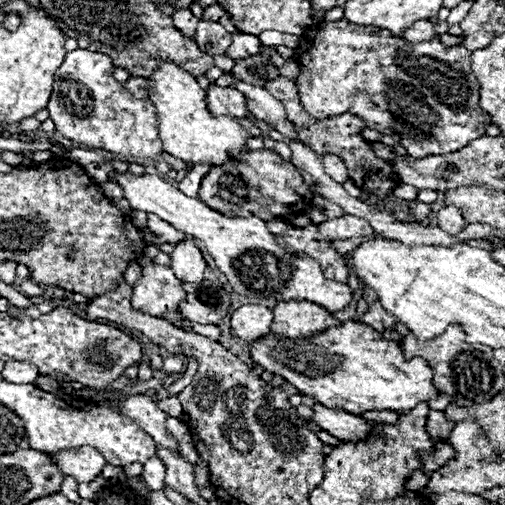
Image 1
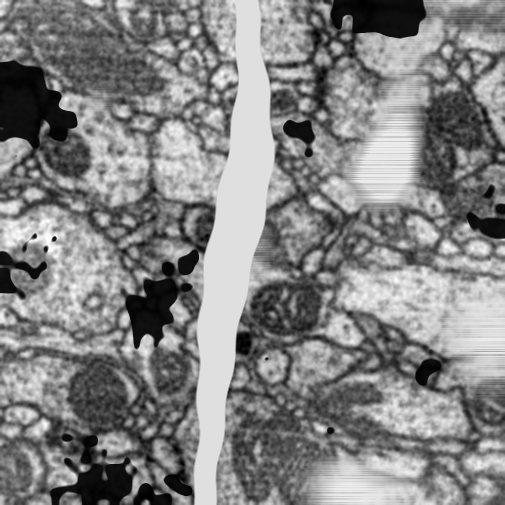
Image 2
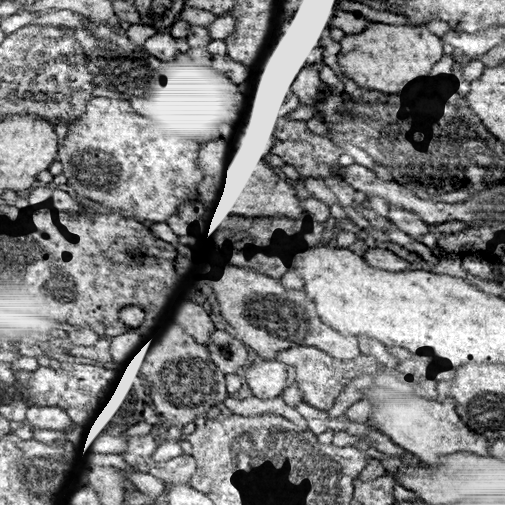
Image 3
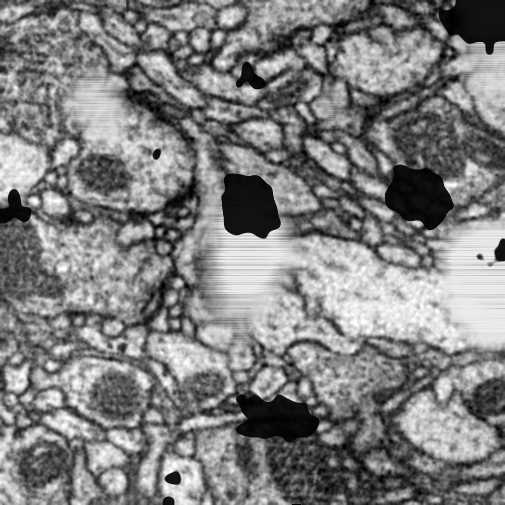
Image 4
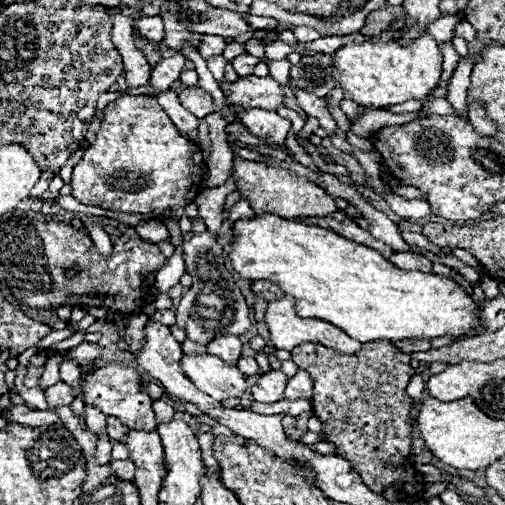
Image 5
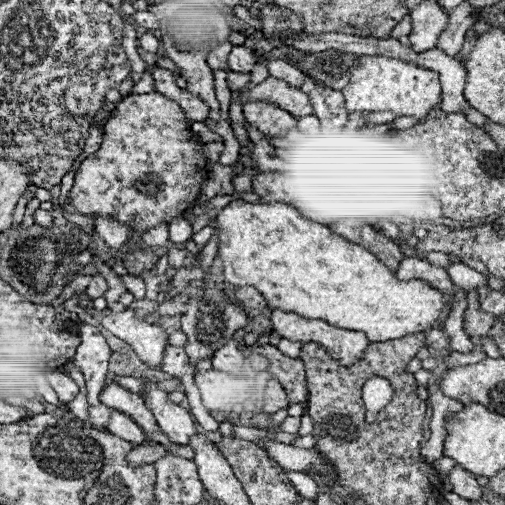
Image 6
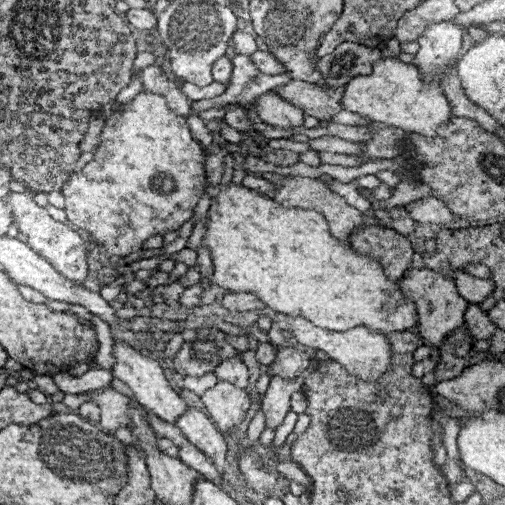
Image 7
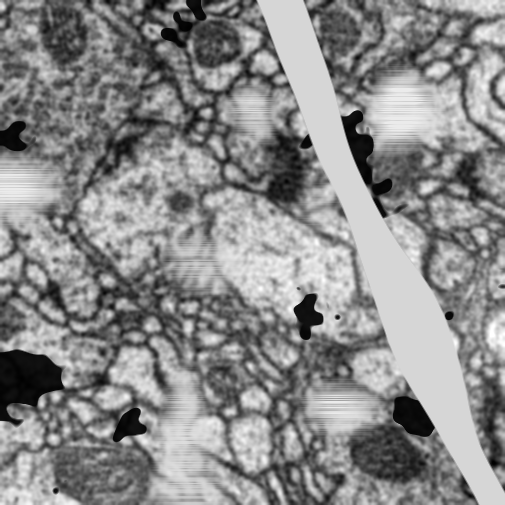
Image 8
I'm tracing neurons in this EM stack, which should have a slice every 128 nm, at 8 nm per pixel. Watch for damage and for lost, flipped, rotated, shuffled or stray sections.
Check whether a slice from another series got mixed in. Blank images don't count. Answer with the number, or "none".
none

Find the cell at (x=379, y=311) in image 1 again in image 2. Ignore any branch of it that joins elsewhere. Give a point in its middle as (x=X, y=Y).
(x=417, y=355)

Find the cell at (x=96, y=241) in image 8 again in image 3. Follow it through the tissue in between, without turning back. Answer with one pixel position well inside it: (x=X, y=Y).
(x=113, y=157)

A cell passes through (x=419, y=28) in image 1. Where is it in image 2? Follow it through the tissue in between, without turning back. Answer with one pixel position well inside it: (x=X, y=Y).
(x=438, y=69)

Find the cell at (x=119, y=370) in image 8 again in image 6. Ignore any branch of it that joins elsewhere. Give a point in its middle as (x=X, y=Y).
(x=175, y=421)

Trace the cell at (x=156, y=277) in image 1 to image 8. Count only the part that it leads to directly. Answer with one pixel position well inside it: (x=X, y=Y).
(x=251, y=434)

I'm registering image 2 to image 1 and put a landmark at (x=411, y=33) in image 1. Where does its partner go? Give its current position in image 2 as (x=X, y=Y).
(x=416, y=62)

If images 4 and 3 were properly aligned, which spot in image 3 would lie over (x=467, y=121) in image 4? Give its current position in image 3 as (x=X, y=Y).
(x=474, y=132)

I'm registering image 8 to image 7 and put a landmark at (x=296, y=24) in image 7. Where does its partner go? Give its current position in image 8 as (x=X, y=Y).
(x=346, y=29)

